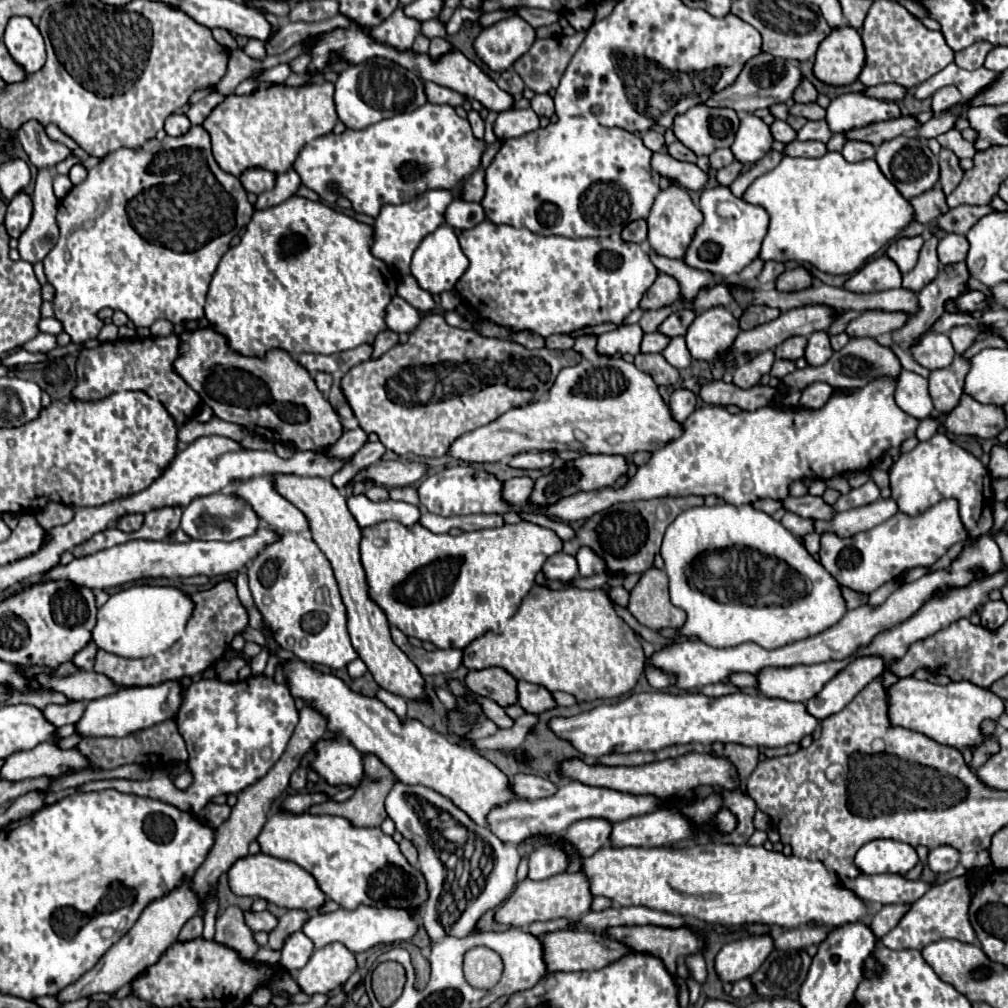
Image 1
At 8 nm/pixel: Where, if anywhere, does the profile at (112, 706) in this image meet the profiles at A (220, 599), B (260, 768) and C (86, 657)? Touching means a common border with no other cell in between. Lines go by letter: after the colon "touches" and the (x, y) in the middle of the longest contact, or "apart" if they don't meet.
A: touches (153, 684)
B: touches (179, 705)
C: apart

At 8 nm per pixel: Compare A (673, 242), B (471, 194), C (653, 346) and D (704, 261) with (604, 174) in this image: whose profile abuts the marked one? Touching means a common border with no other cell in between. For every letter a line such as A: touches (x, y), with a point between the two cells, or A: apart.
A: touches (652, 204)
B: touches (485, 185)
C: apart
D: apart

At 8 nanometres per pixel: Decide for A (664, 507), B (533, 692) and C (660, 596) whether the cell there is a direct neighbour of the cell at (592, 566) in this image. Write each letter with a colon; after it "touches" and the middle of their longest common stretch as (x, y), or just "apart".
A: touches (596, 553)
B: apart
C: apart

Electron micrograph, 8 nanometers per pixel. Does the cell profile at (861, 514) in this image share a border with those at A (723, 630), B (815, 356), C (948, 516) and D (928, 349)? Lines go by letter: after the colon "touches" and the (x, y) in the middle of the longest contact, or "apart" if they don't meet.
A: apart
B: apart
C: touches (862, 530)
D: apart

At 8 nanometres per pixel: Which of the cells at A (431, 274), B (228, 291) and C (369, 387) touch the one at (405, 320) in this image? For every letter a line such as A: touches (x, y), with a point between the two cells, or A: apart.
A: apart
B: touches (386, 310)
C: touches (417, 325)

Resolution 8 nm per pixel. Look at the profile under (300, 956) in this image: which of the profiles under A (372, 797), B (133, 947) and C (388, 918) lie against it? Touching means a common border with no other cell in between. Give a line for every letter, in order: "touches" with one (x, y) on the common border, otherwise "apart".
A: apart
B: apart
C: touches (308, 938)

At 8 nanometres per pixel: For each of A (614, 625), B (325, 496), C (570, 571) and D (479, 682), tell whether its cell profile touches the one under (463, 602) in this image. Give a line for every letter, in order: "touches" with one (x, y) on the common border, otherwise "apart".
A: touches (501, 618)
B: touches (367, 585)
C: touches (547, 557)
D: apart

